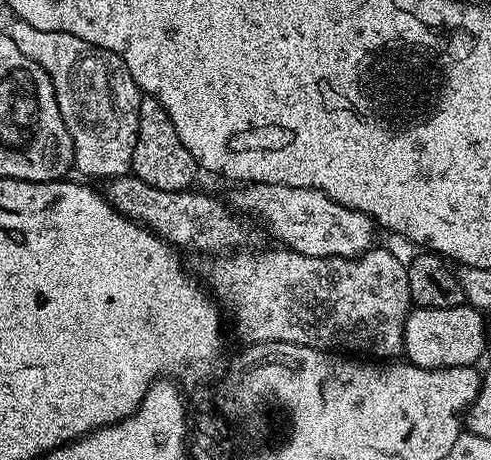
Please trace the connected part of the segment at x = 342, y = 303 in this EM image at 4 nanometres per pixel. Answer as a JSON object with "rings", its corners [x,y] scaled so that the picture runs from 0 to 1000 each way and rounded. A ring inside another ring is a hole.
{"rings":[[[770,533],[752,546],[743,546],[727,563],[703,563],[701,559],[627,559],[619,550],[603,550],[589,541],[564,541],[566,546],[509,543],[485,541],[475,550],[446,552],[438,561],[444,565],[428,580],[428,615],[424,613],[426,630],[454,661],[460,657],[468,665],[468,676],[477,683],[477,702],[485,709],[485,728],[497,741],[495,748],[593,746],[613,754],[642,754],[646,763],[662,763],[666,767],[711,767],[721,776],[752,776],[762,785],[802,785],[821,770],[823,707],[839,674],[839,661],[835,657],[835,630],[831,628],[827,572],[821,565],[811,565],[798,548],[784,546],[776,533]]]}

